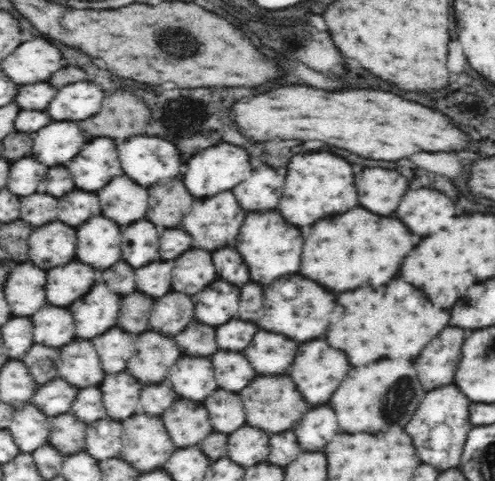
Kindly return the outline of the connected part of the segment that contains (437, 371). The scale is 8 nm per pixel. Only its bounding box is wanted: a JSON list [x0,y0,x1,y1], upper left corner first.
[415,326,465,390]

